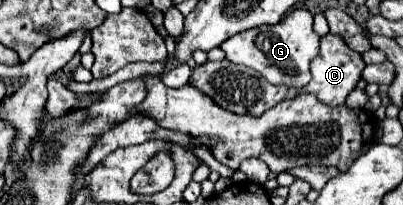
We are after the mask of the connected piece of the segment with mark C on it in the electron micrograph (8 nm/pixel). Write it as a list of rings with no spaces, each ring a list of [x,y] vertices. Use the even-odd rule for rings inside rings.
[[[328,33],[320,39],[320,57],[314,59],[314,63],[310,67],[312,81],[304,89],[304,93],[314,93],[314,95],[318,95],[318,99],[322,99],[330,105],[342,105],[346,101],[346,97],[354,91],[356,83],[360,81],[364,67],[366,67],[366,63],[362,61],[360,53],[350,49],[350,45],[340,35]]]

